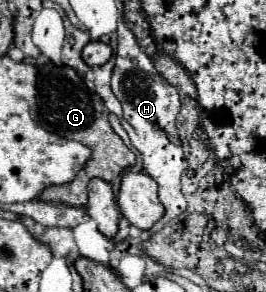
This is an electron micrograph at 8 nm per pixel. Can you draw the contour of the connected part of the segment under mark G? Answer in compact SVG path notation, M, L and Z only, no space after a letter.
M53 67L53 71L41 69L37 81L37 103L39 103L41 125L47 131L57 133L65 139L79 141L93 151L91 161L79 171L75 181L67 185L47 187L39 195L39 199L47 199L47 203L67 203L71 207L87 207L87 183L93 177L99 177L103 181L113 181L127 167L135 165L133 151L125 147L121 137L111 129L107 117L103 117L103 101L87 89L83 79L71 67Z

